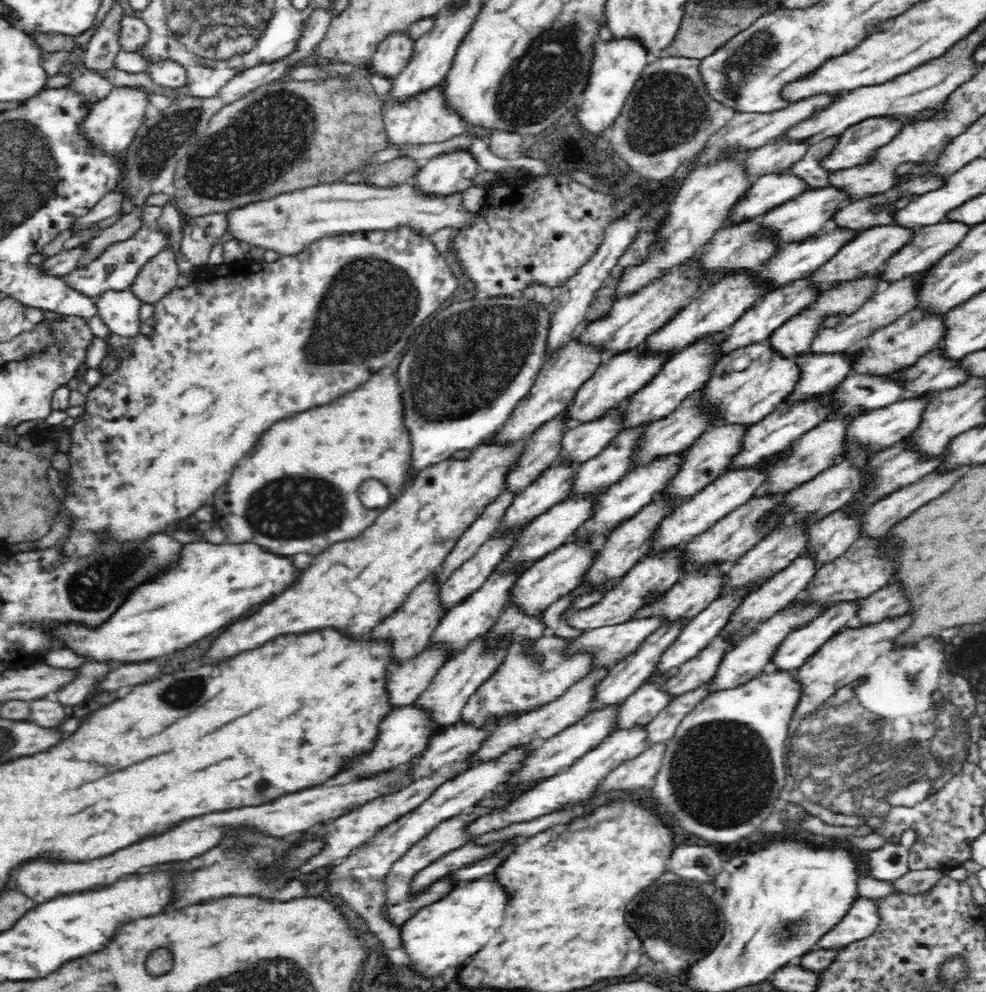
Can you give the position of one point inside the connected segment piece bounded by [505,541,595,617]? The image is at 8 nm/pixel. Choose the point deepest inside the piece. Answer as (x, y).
(556, 574)

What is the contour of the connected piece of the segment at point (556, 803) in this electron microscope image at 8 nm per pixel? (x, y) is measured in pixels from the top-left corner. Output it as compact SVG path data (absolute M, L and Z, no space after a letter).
M636 726L636 728L630 728L630 730L616 730L604 738L594 750L590 750L584 756L577 758L574 764L552 776L537 781L529 789L510 799L509 803L502 805L502 808L492 808L490 812L478 816L474 822L466 824L464 830L470 836L470 840L474 840L474 838L478 838L486 832L506 828L512 822L514 824L516 822L528 822L528 820L534 820L538 816L560 811L564 809L564 806L583 805L586 800L591 798L596 785L607 774L610 774L620 763L632 760L638 754L642 754L647 748L643 726Z

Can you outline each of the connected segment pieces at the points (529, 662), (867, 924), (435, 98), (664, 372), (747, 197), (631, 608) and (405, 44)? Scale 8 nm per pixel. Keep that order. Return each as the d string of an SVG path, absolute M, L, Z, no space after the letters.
M546 633L533 640L531 645L524 645L518 640L511 643L501 663L462 707L461 723L474 728L488 728L562 696L568 686L576 684L591 670L587 654L576 654L572 658L563 656L568 641Z
M866 897L856 898L837 925L824 933L817 941L818 949L839 949L852 941L868 936L877 925L879 916L875 901Z
M441 85L424 90L412 100L396 106L386 107L383 112L385 138L391 148L402 148L402 146L416 146L416 144L434 144L444 142L456 135L462 135L470 130L457 114L445 110L443 107L443 94Z
M714 334L706 336L706 339L692 344L684 351L678 351L669 359L666 359L661 369L638 391L632 393L621 405L619 420L623 430L636 428L640 424L651 423L672 414L676 407L686 398L693 396L699 391L709 377L709 372L713 369L719 355L713 356L718 350L718 344L724 340L724 334Z
M784 172L766 174L751 180L743 197L737 198L734 206L728 209L725 226L758 220L767 209L776 208L786 201L796 198L807 190L807 186L797 178Z
M676 546L674 550L662 552L659 556L642 558L624 576L617 579L597 603L567 616L565 621L570 628L582 632L628 621L641 606L650 602L654 596L670 590L672 585L680 580L680 576L684 574L681 572L680 551L680 547Z
M396 32L383 40L376 48L374 56L368 63L370 71L392 78L402 72L402 69L408 64L409 56L412 56L412 40L406 32Z

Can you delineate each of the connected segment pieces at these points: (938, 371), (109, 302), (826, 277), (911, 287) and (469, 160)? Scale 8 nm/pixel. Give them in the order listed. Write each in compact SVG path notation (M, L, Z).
M936 348L913 365L887 375L887 378L909 393L909 398L922 398L961 385L966 382L967 374L959 370L956 361L942 359Z
M131 288L106 289L98 293L94 301L98 316L111 333L120 335L124 340L137 333L140 301Z
M896 224L859 232L856 238L852 238L850 242L846 242L840 250L836 251L832 258L823 262L822 266L818 266L814 272L808 273L804 280L810 283L810 290L819 297L824 292L836 288L837 284L859 280L866 274L874 274L880 270L883 262L891 254L904 248L904 244L910 242L912 234L914 234L912 229L902 229Z
M916 274L903 280L896 280L888 285L878 286L876 292L868 297L852 314L846 315L835 327L820 328L810 342L808 354L828 355L851 351L870 336L875 330L888 326L898 320L905 312L915 309L916 284L920 284L922 274Z
M467 152L442 153L415 172L412 187L416 193L431 198L454 196L474 185L477 167L474 158Z

